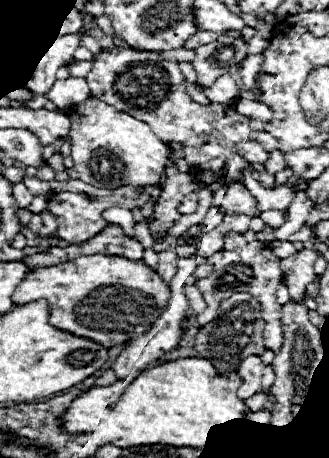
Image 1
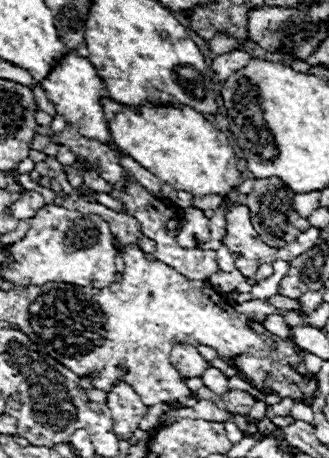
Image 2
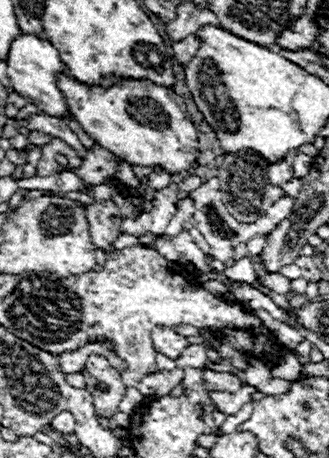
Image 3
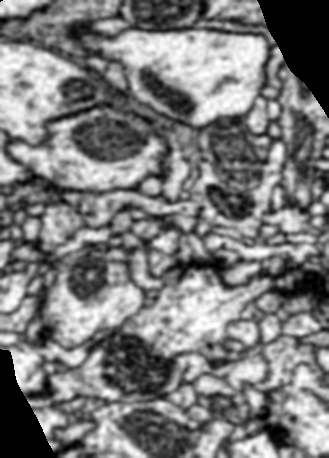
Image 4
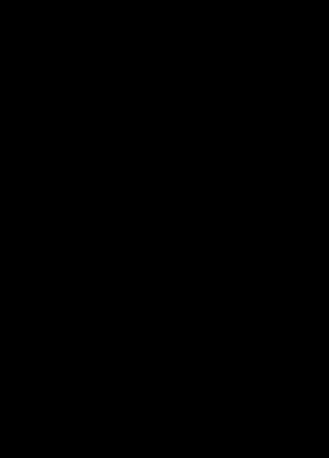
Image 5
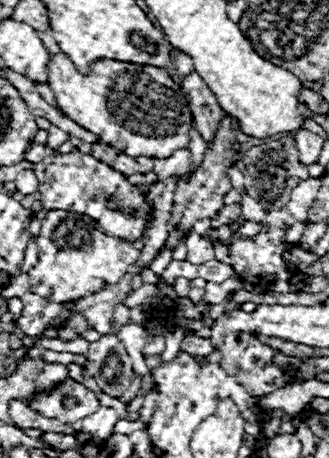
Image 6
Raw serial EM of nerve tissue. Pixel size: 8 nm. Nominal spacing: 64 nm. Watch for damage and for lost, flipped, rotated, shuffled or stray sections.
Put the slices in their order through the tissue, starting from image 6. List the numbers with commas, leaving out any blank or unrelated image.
6, 1, 4, 3, 2

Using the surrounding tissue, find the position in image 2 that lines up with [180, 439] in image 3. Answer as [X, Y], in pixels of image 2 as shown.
[196, 457]

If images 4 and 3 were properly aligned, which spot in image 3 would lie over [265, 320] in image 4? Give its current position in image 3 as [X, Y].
[193, 342]

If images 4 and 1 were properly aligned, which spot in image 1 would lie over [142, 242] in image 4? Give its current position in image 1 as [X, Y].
[161, 206]

